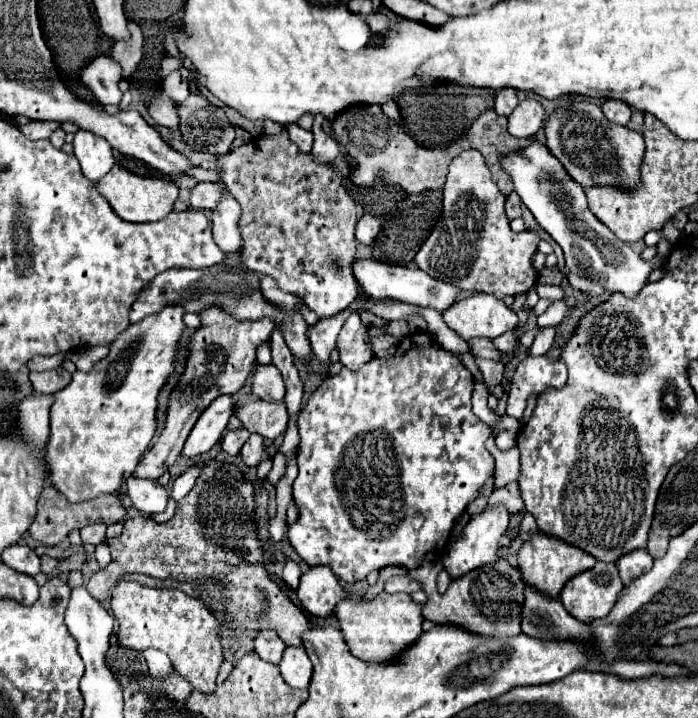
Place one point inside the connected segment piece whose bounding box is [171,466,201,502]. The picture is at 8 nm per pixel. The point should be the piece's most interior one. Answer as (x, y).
(184, 483)

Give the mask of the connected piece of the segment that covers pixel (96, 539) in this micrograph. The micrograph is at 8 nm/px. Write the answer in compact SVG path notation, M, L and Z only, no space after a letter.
M91 524L91 526L85 526L81 530L81 538L83 542L91 542L91 544L101 544L105 540L105 524Z

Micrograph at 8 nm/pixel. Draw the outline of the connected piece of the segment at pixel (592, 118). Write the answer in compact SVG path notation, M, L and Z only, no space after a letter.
M591 102L555 108L545 122L547 148L561 160L567 174L581 186L617 186L637 188L641 182L641 164L645 156L643 136L609 122L599 106Z

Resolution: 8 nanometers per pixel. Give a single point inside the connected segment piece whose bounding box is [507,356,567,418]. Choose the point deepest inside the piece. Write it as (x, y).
(535, 374)

